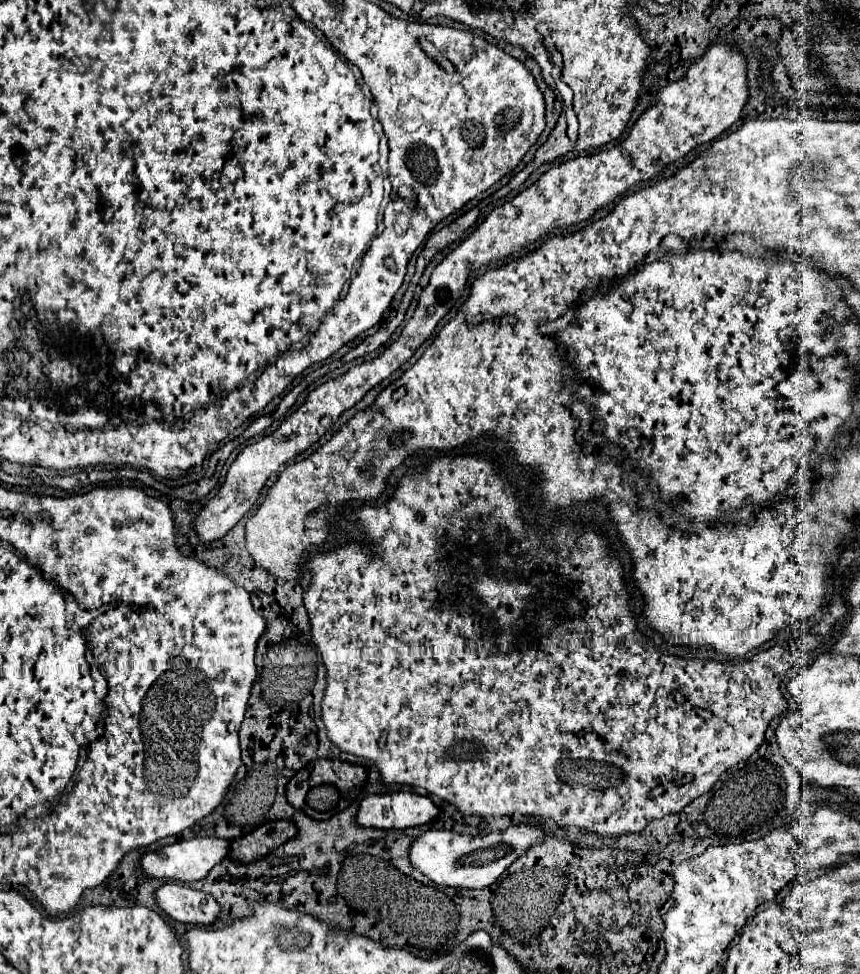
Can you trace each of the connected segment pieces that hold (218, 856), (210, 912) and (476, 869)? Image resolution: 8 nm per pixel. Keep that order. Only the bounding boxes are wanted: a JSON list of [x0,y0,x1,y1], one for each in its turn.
[[142,836,230,882],[156,884,220,924],[410,824,546,888]]

